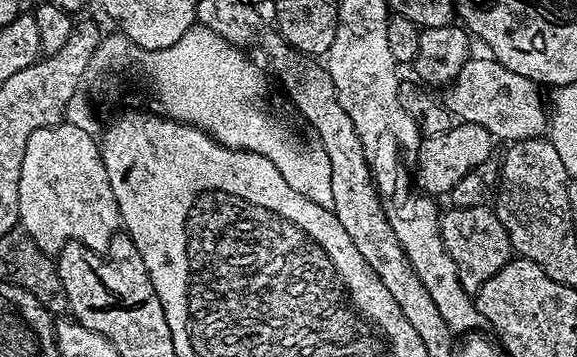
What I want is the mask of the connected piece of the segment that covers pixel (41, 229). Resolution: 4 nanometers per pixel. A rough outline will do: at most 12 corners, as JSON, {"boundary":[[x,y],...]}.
{"boundary":[[95,134],[25,144],[19,226],[55,256],[105,252],[121,219]]}

